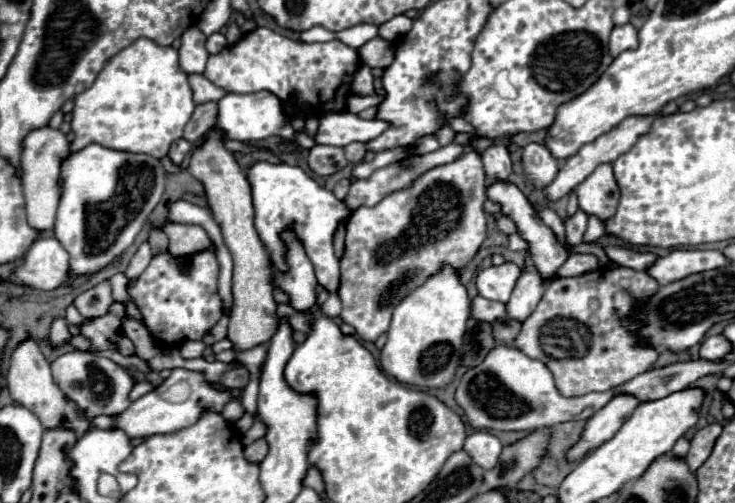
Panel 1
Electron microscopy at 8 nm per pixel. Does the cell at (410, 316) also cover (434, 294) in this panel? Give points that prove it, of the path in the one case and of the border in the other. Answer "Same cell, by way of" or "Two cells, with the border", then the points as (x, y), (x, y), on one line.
Same cell, by way of (428, 313)

